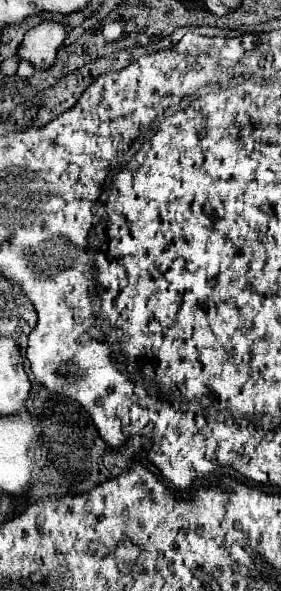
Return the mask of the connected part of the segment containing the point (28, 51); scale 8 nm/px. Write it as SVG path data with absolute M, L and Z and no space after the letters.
M41 21L25 33L25 39L19 47L19 57L35 65L35 69L47 69L53 65L59 47L67 37L65 25L57 21Z

